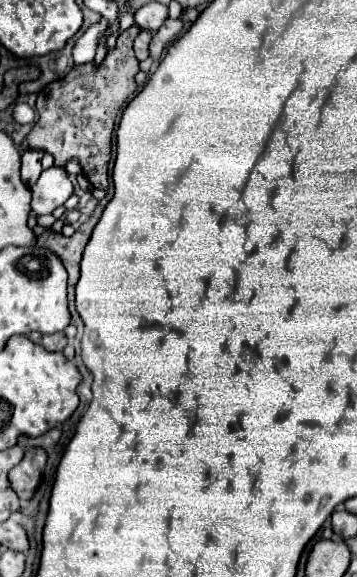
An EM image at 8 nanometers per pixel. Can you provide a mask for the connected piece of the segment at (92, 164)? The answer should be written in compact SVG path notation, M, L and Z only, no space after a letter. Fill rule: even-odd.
M136 24L130 26L128 30L124 30L118 40L114 50L110 50L106 54L106 58L102 60L100 66L96 66L94 62L82 64L82 66L74 66L64 78L50 82L44 90L38 92L38 122L34 124L32 132L24 138L22 142L22 152L28 150L42 150L54 156L54 166L66 166L66 162L70 158L78 158L84 176L90 180L90 184L94 188L108 188L108 162L110 162L110 152L112 152L112 132L114 132L114 124L116 124L116 116L120 112L120 108L124 106L124 102L134 94L136 90L136 82L134 76L138 72L138 60L134 56L132 50L132 42L134 38L140 34L142 28L138 28Z

